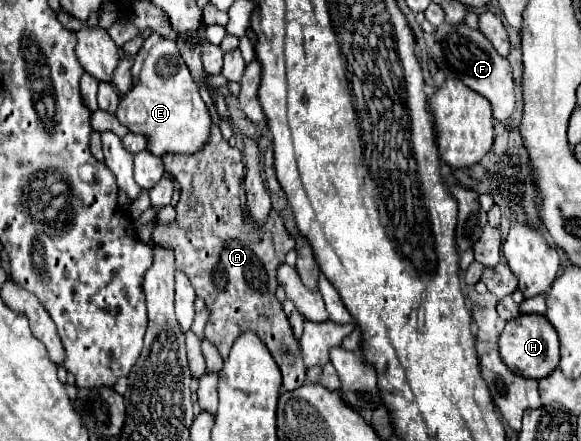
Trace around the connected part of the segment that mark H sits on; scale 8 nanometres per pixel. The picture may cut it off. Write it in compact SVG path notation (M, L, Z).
M521 314L507 322L505 330L499 338L499 352L503 362L509 366L509 370L525 376L525 378L545 378L549 372L553 372L559 364L559 340L557 332L553 330L551 322L541 314Z

